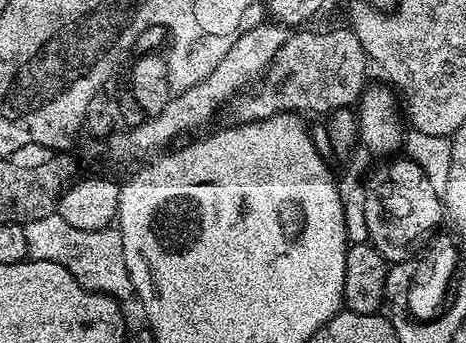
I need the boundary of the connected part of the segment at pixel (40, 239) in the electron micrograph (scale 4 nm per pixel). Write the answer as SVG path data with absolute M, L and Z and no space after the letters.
M56 214L31 221L23 228L26 235L28 257L31 260L54 262L66 267L66 271L70 271L82 287L95 293L106 293L117 299L133 296L130 271L126 271L126 255L122 255L122 239L119 228L109 227L98 232L81 231Z

